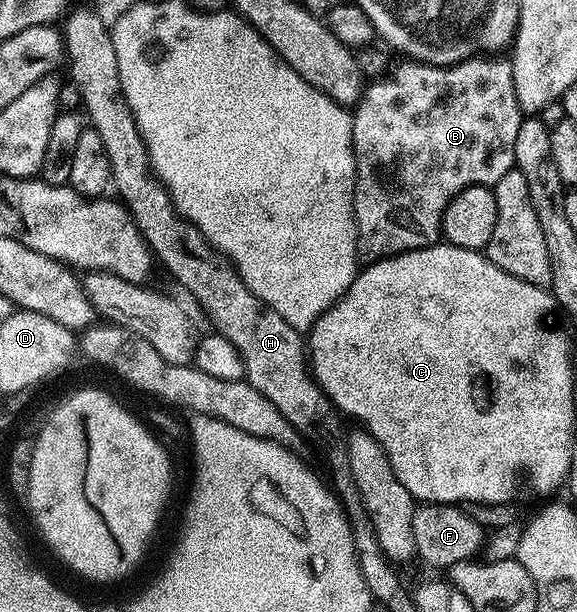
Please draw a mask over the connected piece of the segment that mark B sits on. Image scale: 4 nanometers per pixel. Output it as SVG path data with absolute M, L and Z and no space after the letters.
M477 55L470 58L468 61L463 61L457 65L421 65L419 61L411 59L405 60L405 65L400 65L391 70L390 75L385 76L383 79L376 79L365 88L361 94L359 101L354 107L352 113L352 154L354 155L354 163L356 164L356 178L354 179L354 215L356 216L356 255L361 262L371 263L373 261L380 261L383 257L393 257L399 253L406 251L414 251L422 247L430 247L437 244L442 237L442 219L444 218L444 208L450 203L450 199L454 195L458 195L458 191L462 191L467 185L486 185L495 187L498 179L502 179L502 175L506 175L506 171L510 171L515 166L515 144L517 142L518 129L522 120L520 111L520 104L518 103L518 95L514 91L514 75L512 74L511 60L504 59L504 61L496 61L500 59L489 59L484 55Z

